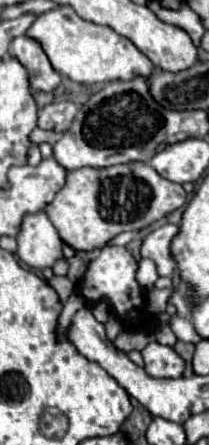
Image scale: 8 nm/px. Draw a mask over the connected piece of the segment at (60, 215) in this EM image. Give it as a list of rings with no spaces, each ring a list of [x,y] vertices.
[[[124,163],[114,167],[102,167],[102,169],[82,167],[68,173],[66,185],[46,207],[46,215],[52,221],[52,225],[58,229],[58,235],[66,245],[70,245],[74,251],[92,251],[92,249],[102,249],[116,235],[124,231],[146,229],[148,225],[162,219],[166,213],[182,207],[184,203],[186,203],[186,191],[182,189],[182,185],[160,177],[148,163]]]

